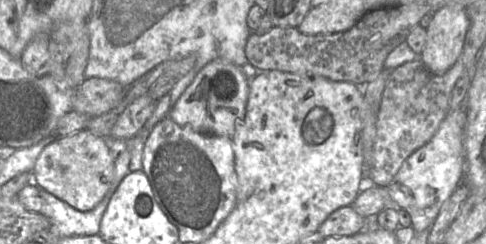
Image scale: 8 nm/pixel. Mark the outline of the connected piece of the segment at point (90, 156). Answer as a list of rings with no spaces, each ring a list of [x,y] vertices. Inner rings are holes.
[[[82,130],[58,138],[42,151],[32,171],[32,183],[74,209],[85,212],[95,208],[110,189],[114,167],[109,140]]]

